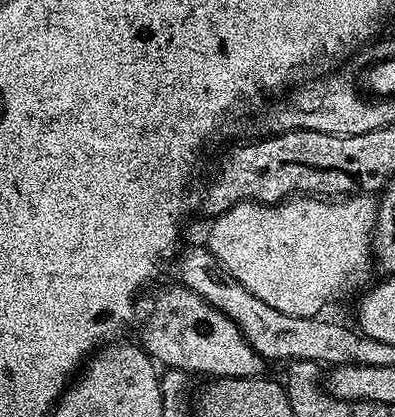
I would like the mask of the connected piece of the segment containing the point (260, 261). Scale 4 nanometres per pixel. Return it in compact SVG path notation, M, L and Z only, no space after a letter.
M356 193L346 197L292 197L284 199L282 203L256 203L248 201L233 205L225 214L214 216L211 232L205 239L205 246L215 254L215 260L219 266L223 268L226 274L233 276L241 285L245 285L245 289L249 289L249 293L253 293L253 297L257 297L261 301L265 301L265 305L273 305L273 309L277 309L281 313L289 313L293 317L315 317L320 314L319 311L334 295L339 295L343 291L343 286L350 279L355 279L370 264L373 259L373 236L375 234L375 218L379 215L379 204L370 194Z

